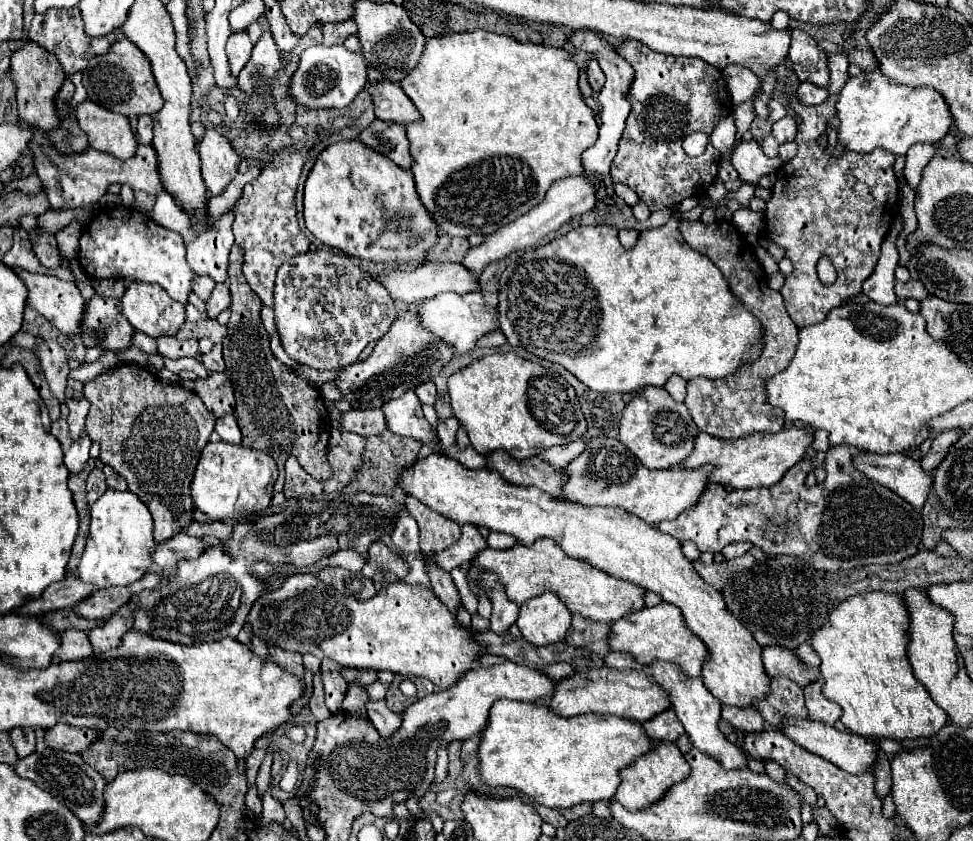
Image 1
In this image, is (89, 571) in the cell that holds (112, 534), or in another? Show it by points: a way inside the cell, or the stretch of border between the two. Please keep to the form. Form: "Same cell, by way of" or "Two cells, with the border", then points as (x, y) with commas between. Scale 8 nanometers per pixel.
Same cell, by way of (103, 558), (96, 573)

